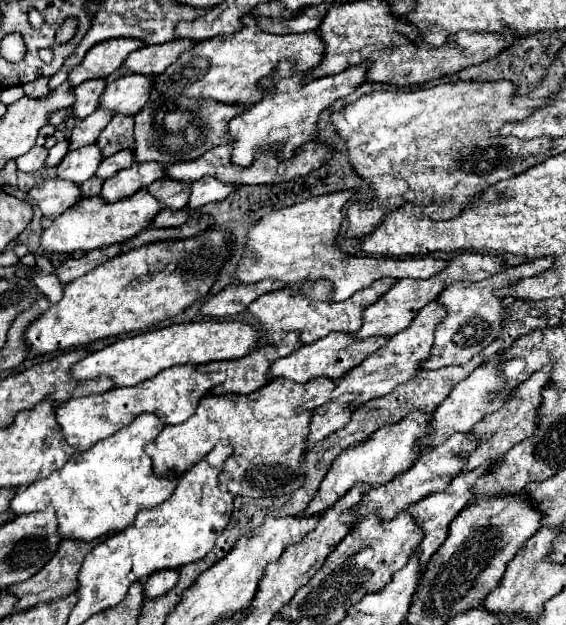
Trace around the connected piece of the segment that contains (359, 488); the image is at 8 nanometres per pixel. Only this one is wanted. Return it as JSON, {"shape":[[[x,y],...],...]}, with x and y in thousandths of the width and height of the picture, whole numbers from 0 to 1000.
{"shape":[[[633,771],[624,778],[588,811],[602,818],[611,818],[625,810],[640,798],[638,794],[645,789],[650,778],[640,771]]]}

